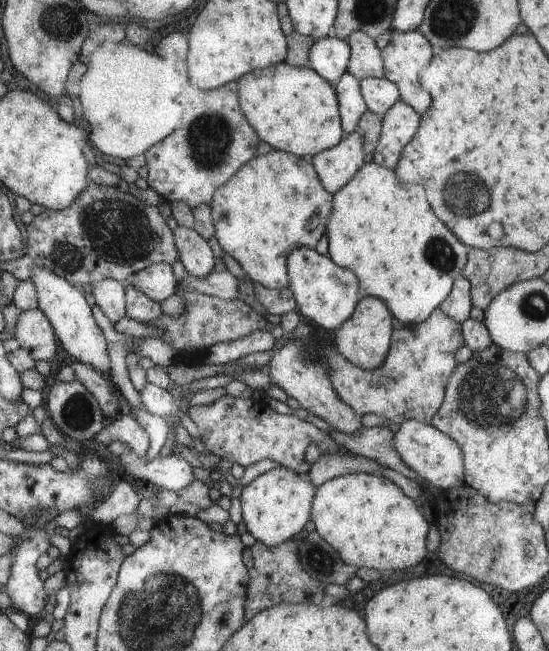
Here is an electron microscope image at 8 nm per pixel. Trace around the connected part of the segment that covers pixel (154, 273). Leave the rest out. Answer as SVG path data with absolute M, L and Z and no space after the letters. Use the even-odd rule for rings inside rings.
M156 263L136 273L132 286L143 292L148 298L161 303L177 294L179 282L174 277L172 265Z

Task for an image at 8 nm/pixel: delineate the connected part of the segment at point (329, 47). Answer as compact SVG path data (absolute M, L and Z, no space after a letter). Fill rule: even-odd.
M331 35L320 39L310 48L309 67L330 83L336 83L346 74L351 56L350 46L344 39Z

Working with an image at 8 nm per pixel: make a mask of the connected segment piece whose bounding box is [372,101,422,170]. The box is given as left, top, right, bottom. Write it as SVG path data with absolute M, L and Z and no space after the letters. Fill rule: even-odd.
M403 101L397 103L382 120L382 134L372 156L376 164L384 168L398 168L406 144L416 136L421 114Z

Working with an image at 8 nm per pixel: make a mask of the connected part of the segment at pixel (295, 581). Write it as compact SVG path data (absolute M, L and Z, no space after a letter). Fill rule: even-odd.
M288 540L278 546L264 545L256 541L250 548L245 548L244 560L250 574L249 595L246 596L245 604L246 621L282 603L320 606L325 596L325 585L312 579L306 570L302 570L298 560L298 541Z

